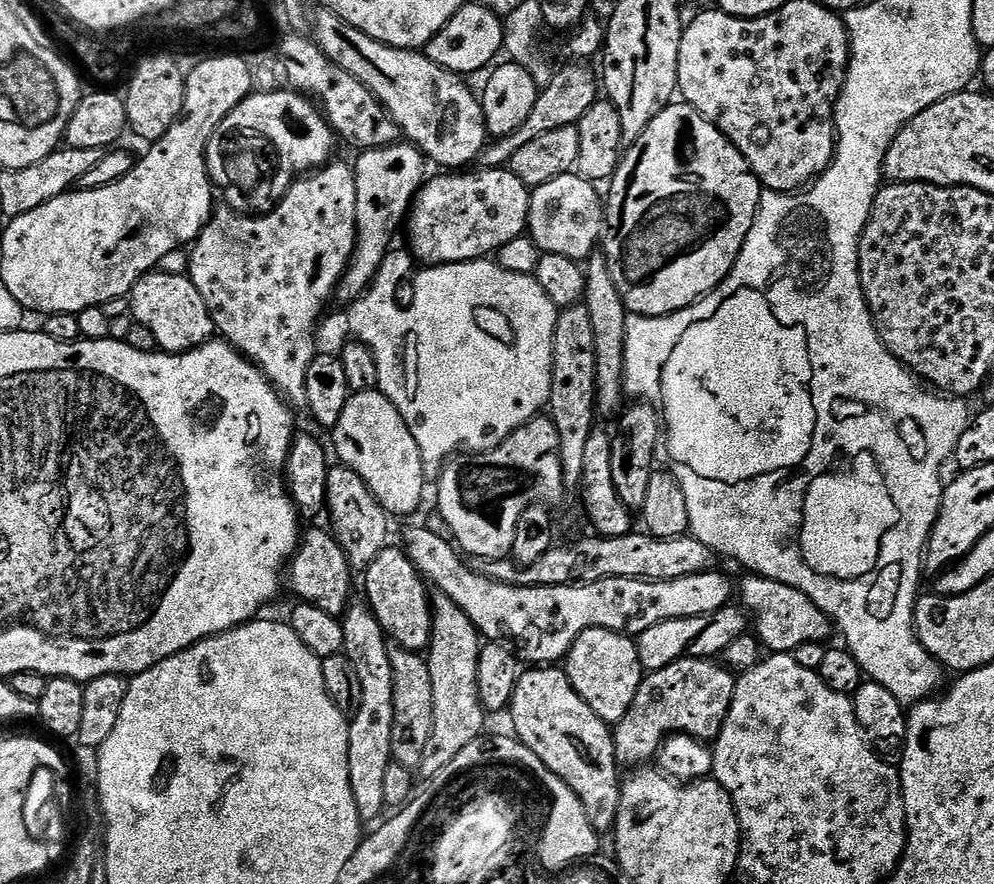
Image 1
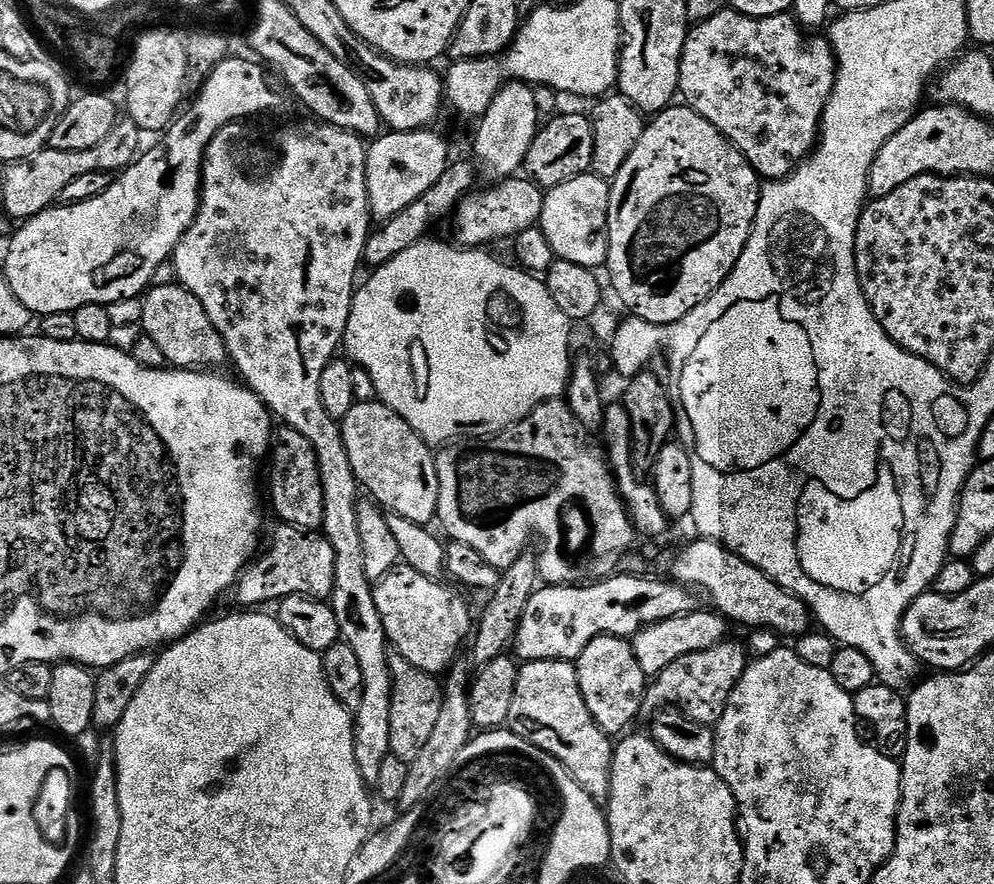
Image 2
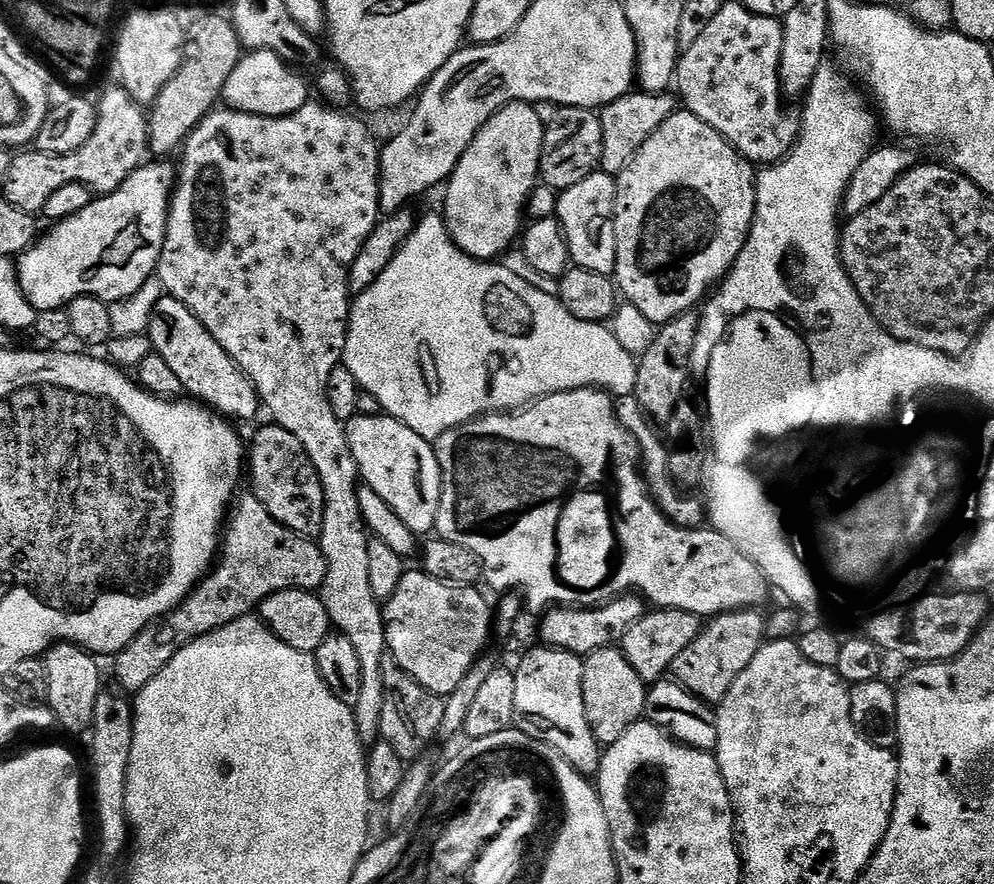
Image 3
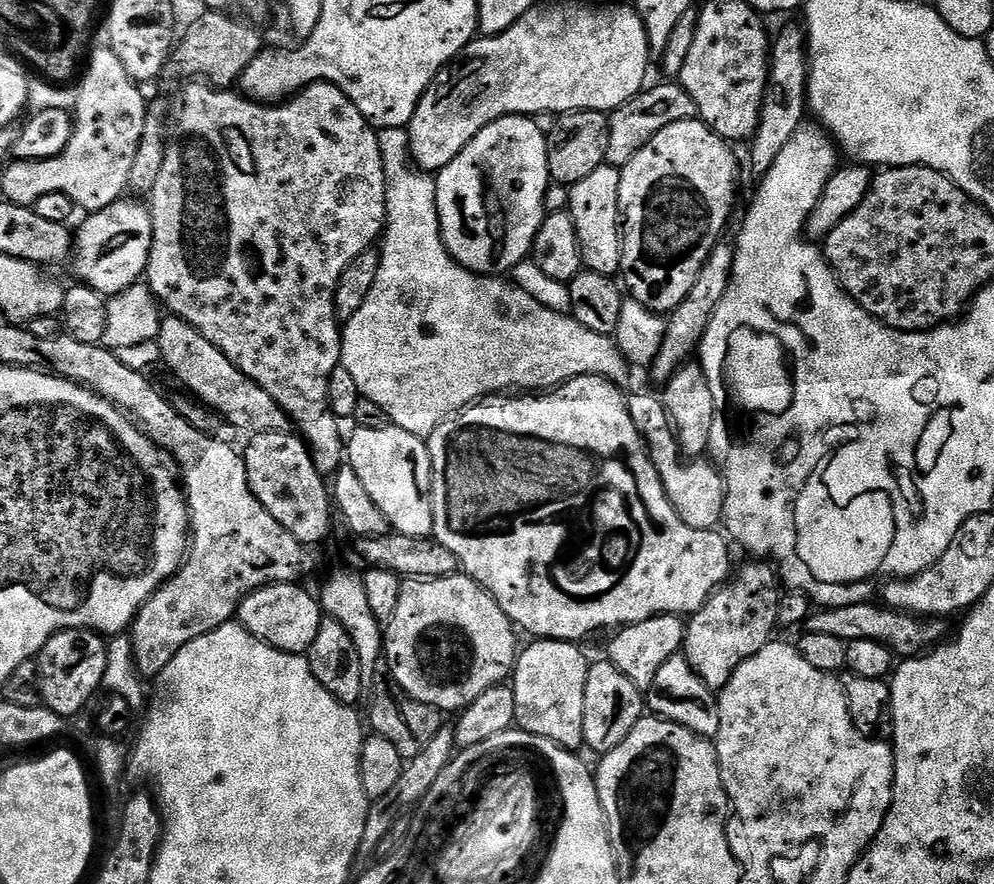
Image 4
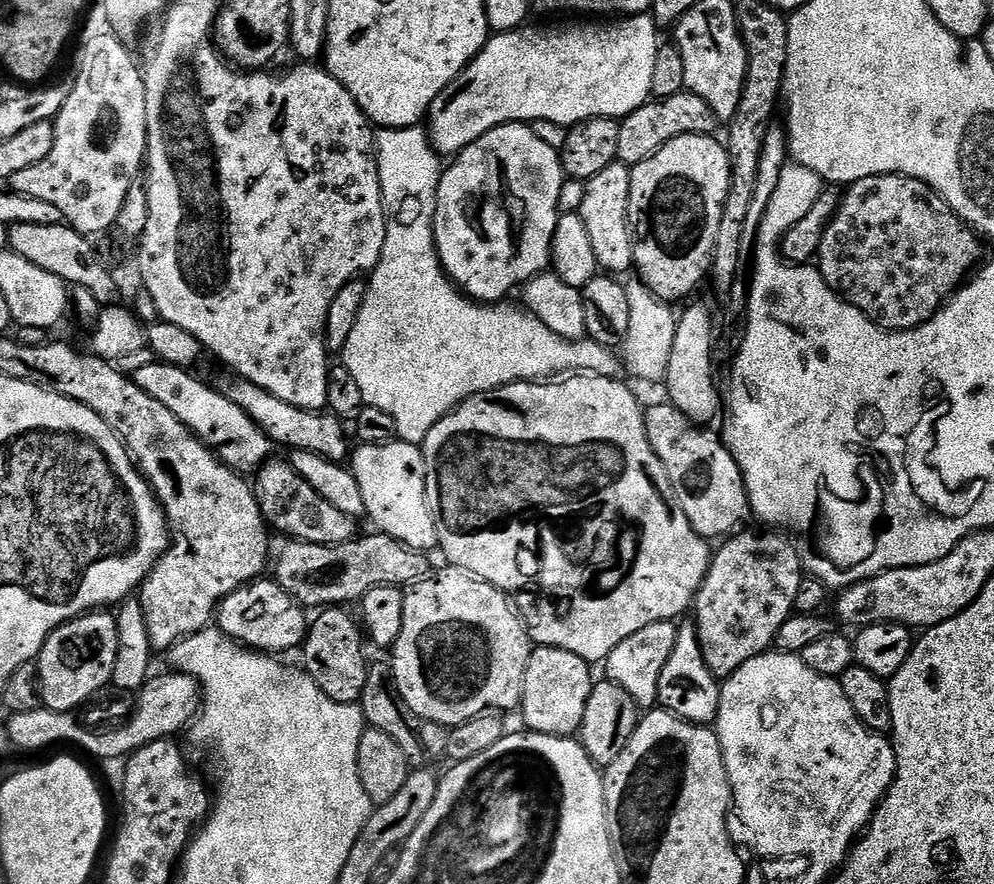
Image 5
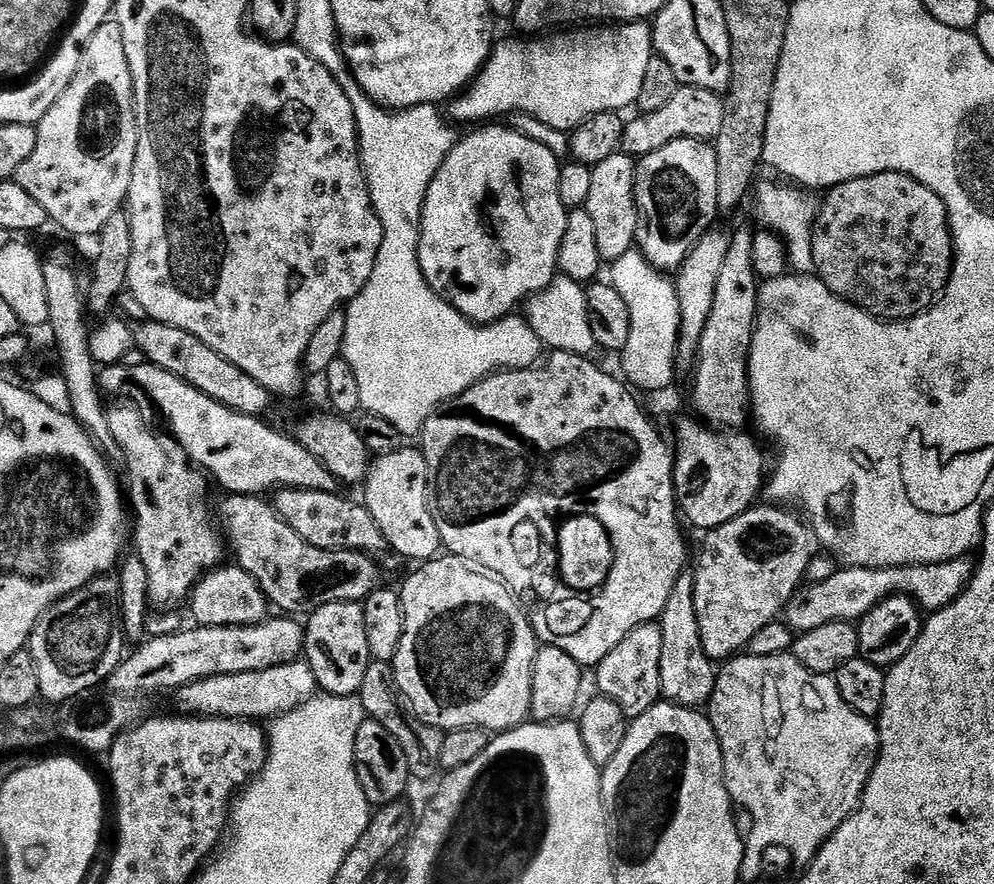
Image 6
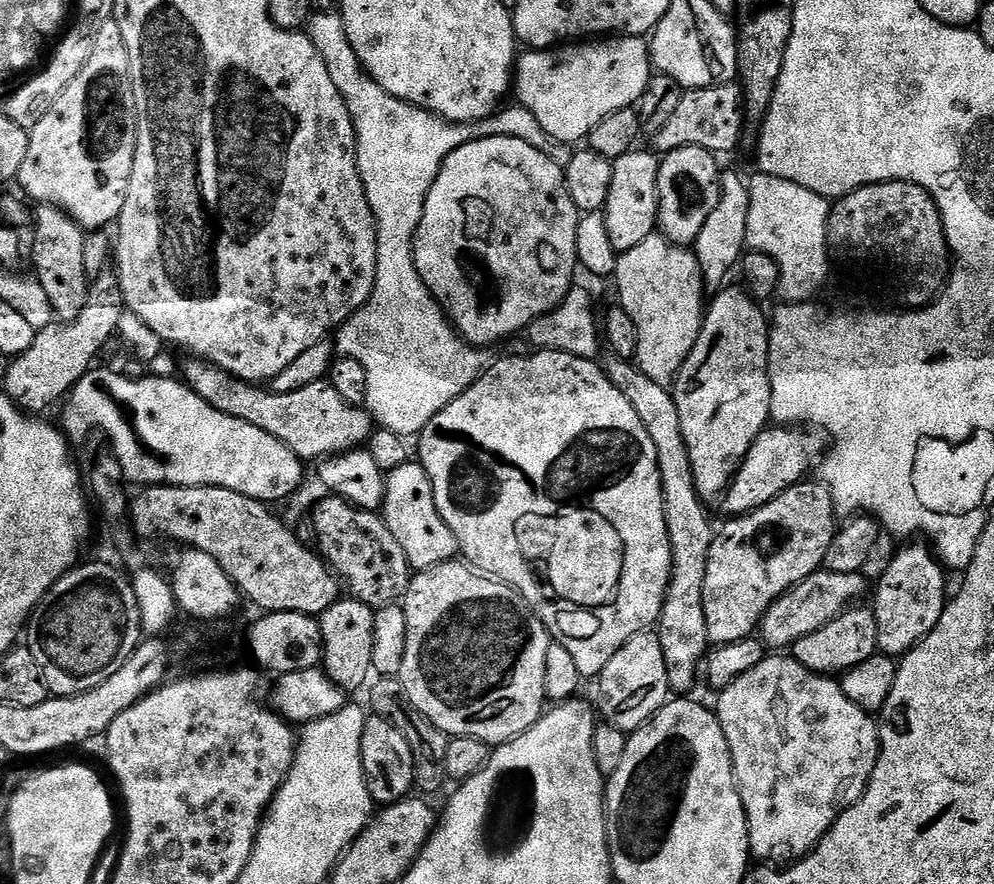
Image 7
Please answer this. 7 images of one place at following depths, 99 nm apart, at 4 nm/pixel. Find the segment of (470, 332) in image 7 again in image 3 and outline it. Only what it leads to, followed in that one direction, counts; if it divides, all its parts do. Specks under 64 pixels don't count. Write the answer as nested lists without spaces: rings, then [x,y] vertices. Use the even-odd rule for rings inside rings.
[[[522,102],[508,104],[502,110],[498,110],[498,114],[494,114],[494,118],[490,118],[490,122],[482,126],[482,130],[478,130],[474,142],[470,142],[466,154],[462,154],[458,166],[448,177],[443,189],[444,224],[452,236],[452,241],[467,256],[473,256],[476,260],[496,262],[521,239],[522,229],[526,224],[528,197],[532,195],[540,180],[544,125],[533,105]]]

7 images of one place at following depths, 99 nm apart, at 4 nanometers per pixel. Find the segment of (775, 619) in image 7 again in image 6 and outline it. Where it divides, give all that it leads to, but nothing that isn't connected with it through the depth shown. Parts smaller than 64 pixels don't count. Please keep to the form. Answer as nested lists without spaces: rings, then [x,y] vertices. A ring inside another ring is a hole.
[[[968,558],[942,564],[911,564],[901,568],[849,568],[841,567],[834,578],[826,582],[808,584],[793,596],[782,616],[789,628],[799,634],[818,630],[827,624],[859,622],[866,613],[874,610],[886,598],[908,596],[915,600],[925,613],[941,612],[964,593],[972,580],[973,561]]]

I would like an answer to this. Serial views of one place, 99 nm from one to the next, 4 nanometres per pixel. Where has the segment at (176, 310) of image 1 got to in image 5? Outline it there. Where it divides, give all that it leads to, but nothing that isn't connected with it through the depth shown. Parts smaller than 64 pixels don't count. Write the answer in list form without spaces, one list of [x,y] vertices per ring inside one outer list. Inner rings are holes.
[[[232,378],[228,385],[222,388],[225,396],[241,408],[244,413],[265,432],[273,445],[280,444],[287,450],[297,452],[313,452],[322,458],[332,460],[336,464],[344,464],[349,459],[348,436],[344,433],[341,417],[329,414],[327,411],[311,412],[298,406],[290,406],[290,402],[282,402],[282,398],[274,398],[262,386],[254,386],[254,382],[243,378]]]

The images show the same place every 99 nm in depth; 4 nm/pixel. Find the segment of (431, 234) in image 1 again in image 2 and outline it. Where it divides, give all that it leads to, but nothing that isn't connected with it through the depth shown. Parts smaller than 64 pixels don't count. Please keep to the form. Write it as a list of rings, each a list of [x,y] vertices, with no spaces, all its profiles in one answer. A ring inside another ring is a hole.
[[[509,178],[493,183],[492,188],[473,190],[456,205],[456,240],[457,245],[465,248],[483,249],[492,246],[495,240],[514,238],[522,230],[537,227],[544,205],[545,189],[539,188],[527,178]]]

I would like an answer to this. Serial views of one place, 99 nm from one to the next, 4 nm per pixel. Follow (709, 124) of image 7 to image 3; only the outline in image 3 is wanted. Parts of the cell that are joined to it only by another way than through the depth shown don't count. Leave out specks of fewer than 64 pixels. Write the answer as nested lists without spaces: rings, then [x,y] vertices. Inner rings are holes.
[[[633,90],[610,102],[604,108],[599,109],[602,122],[602,158],[599,171],[607,176],[619,176],[624,167],[638,154],[638,150],[670,118],[678,111],[678,100],[671,91],[667,92],[641,92]]]

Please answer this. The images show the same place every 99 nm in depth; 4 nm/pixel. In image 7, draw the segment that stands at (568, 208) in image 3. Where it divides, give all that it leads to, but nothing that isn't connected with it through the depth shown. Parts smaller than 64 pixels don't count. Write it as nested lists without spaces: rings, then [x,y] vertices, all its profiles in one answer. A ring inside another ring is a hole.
[[[633,150],[622,154],[622,158],[612,161],[612,177],[610,190],[606,194],[604,207],[604,221],[606,234],[609,235],[610,246],[615,253],[629,252],[638,246],[638,242],[657,231],[657,182],[661,157],[655,151],[640,152]]]

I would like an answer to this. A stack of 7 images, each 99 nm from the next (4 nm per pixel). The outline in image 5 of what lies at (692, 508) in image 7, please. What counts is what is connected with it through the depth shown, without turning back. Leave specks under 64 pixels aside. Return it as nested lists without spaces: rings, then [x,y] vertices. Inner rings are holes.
[[[681,623],[677,627],[674,648],[670,650],[670,658],[666,658],[666,666],[662,666],[662,674],[658,678],[656,698],[663,711],[672,712],[678,718],[689,720],[691,724],[715,725],[720,705],[720,684],[700,656],[695,623]]]

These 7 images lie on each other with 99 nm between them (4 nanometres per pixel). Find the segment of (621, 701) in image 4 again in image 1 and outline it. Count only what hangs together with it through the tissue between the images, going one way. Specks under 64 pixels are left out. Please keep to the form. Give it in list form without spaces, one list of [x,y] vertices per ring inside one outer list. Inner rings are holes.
[[[591,628],[577,638],[566,657],[566,671],[574,690],[578,690],[586,706],[590,706],[590,710],[594,710],[594,714],[598,714],[598,718],[602,718],[609,726],[614,726],[619,720],[626,718],[626,710],[630,710],[630,702],[634,702],[634,694],[638,694],[638,686],[646,675],[638,658],[635,639],[605,628]]]

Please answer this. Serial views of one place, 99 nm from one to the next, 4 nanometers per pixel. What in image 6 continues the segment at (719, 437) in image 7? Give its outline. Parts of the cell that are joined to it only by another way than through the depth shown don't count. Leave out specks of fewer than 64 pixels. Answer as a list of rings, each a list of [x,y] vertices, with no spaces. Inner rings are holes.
[[[740,228],[730,236],[731,244],[730,250],[726,252],[726,262],[722,262],[722,271],[718,274],[718,287],[714,289],[714,306],[710,310],[710,319],[706,321],[706,330],[702,330],[702,338],[700,339],[700,346],[698,354],[696,355],[696,366],[694,375],[696,377],[692,380],[692,402],[690,398],[690,408],[692,408],[697,417],[703,423],[709,426],[715,426],[720,430],[740,430],[745,426],[744,423],[750,420],[750,405],[752,402],[752,390],[748,387],[748,359],[752,353],[752,339],[756,333],[756,314],[758,312],[758,294],[760,293],[761,281],[758,279],[756,271],[754,270],[754,232],[753,229]]]

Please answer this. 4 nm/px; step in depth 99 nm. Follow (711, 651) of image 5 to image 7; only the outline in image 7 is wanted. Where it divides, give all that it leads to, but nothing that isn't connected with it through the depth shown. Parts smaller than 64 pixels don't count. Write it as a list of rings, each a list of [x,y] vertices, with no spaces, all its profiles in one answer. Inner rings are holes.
[[[808,483],[790,486],[778,494],[778,498],[766,502],[766,506],[745,512],[743,516],[725,519],[725,524],[713,535],[701,582],[701,608],[704,611],[709,645],[733,644],[749,639],[772,601],[821,567],[826,546],[832,541],[832,534],[838,524],[832,521],[834,509],[827,487],[823,483]]]

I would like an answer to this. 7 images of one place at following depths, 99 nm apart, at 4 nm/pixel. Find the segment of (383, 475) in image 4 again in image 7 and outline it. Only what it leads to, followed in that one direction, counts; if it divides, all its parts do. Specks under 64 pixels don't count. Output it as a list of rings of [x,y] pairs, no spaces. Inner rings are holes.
[[[409,462],[387,473],[382,515],[390,534],[394,534],[394,538],[398,538],[399,544],[402,545],[402,550],[406,550],[406,558],[413,569],[438,566],[447,560],[457,559],[456,539],[450,526],[442,522],[438,506],[434,506],[434,490],[430,486],[426,470],[420,463]]]

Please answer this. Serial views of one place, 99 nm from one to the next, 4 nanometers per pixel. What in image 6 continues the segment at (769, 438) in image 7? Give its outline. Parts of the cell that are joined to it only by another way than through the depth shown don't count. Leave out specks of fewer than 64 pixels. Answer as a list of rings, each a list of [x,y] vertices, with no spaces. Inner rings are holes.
[[[683,418],[677,419],[676,424],[676,448],[674,444],[674,463],[672,465],[672,485],[676,487],[676,502],[678,505],[678,512],[685,521],[689,520],[696,528],[704,528],[703,530],[711,530],[722,526],[726,522],[730,522],[734,518],[738,518],[743,512],[748,511],[749,508],[753,507],[757,503],[756,500],[766,488],[766,477],[770,472],[770,460],[764,457],[764,452],[760,449],[760,444],[752,436],[743,436],[745,433],[740,430],[717,430],[715,427],[709,426],[699,419],[691,418],[692,420],[682,420]]]

